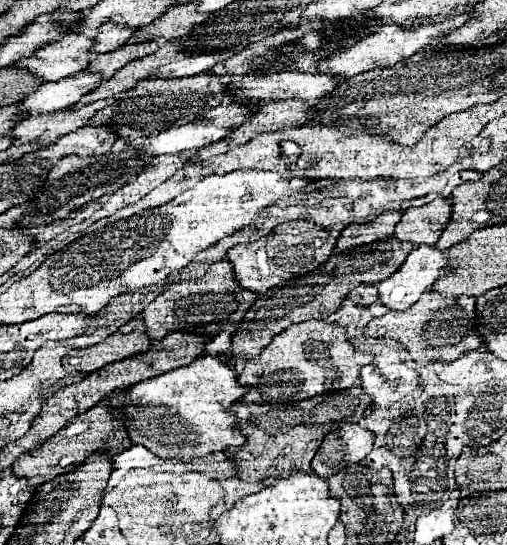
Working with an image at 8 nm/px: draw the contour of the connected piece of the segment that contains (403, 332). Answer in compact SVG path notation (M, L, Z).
M425 292L413 308L403 312L389 310L381 318L373 318L365 326L365 336L369 338L393 338L403 344L403 348L411 354L413 362L453 362L461 354L477 350L483 346L483 340L471 328L471 320L475 316L475 298L473 296L455 296L447 298L435 292Z

